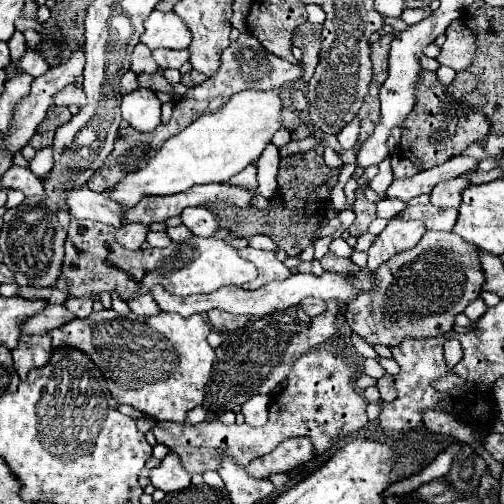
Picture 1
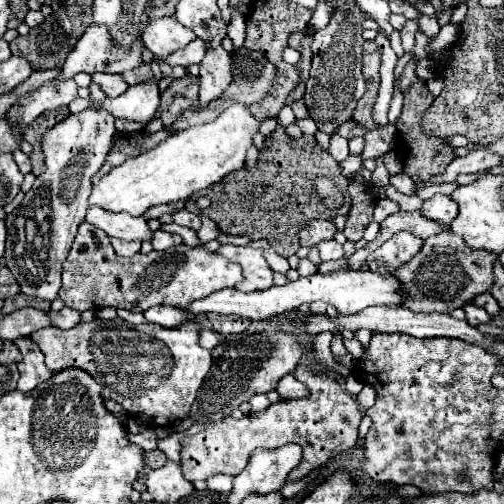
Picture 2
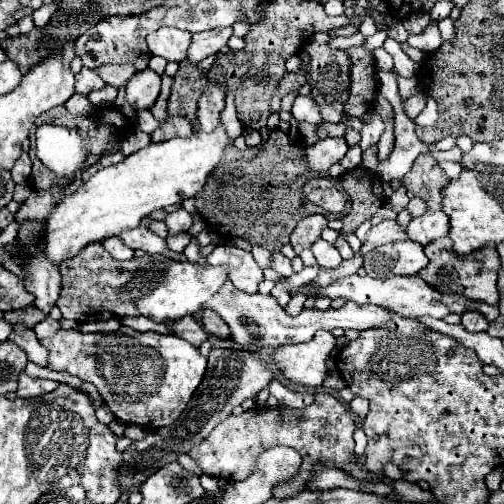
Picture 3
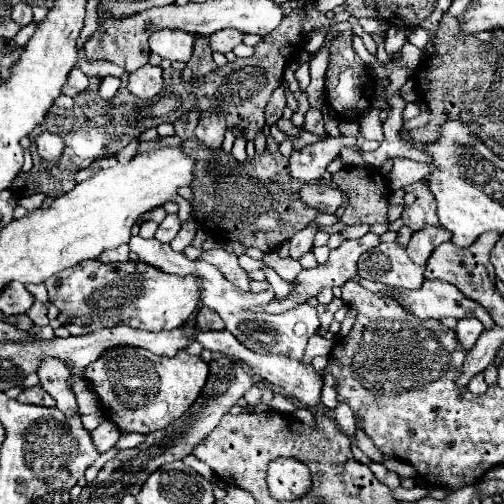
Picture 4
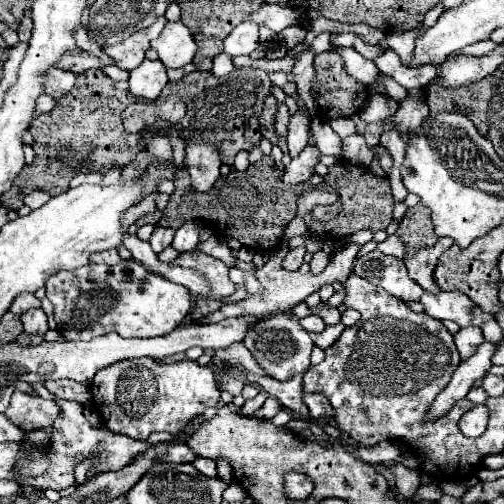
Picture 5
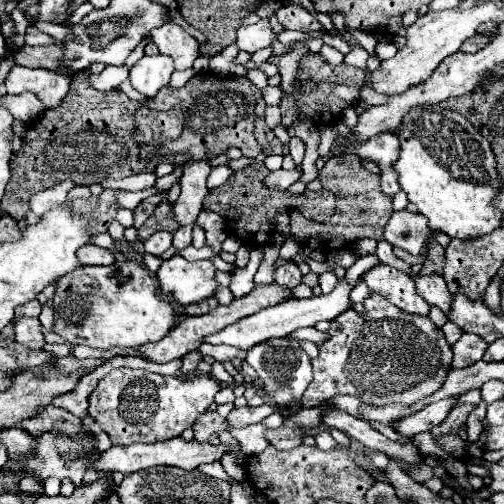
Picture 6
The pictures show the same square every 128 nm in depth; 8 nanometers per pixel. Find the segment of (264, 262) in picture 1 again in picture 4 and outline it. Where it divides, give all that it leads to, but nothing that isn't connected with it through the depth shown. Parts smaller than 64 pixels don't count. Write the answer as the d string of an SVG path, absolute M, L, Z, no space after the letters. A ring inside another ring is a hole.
M216 248L216 250L206 250L198 256L198 260L204 260L204 262L210 262L212 266L216 266L222 276L232 282L236 288L240 290L248 290L250 286L250 280L248 280L248 274L238 266L238 256L234 252L228 252L224 248Z

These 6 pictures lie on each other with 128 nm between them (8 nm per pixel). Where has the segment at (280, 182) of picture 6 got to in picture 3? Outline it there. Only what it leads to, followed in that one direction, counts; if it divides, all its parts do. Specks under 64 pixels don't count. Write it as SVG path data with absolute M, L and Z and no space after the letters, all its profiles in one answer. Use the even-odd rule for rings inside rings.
M344 138L320 140L314 146L306 146L304 148L306 166L312 172L328 172L332 164L342 160L346 150L348 150L348 144L346 144Z

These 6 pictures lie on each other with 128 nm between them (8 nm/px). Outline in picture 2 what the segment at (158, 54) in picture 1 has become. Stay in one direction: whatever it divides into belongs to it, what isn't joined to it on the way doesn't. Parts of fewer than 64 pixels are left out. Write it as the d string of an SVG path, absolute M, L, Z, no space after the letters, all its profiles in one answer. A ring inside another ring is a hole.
M196 38L192 40L192 44L188 44L182 50L176 50L174 54L170 54L168 58L164 58L170 66L190 66L190 64L198 64L202 62L204 54L208 50L208 40Z

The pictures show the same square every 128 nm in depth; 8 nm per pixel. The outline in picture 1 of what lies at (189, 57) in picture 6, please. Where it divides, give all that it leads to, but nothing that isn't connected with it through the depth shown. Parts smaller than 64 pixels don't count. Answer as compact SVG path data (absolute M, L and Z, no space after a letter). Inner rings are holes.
M154 10L148 16L148 22L144 22L144 34L140 36L140 42L146 44L150 50L156 48L170 48L170 50L182 50L188 48L192 42L192 34L188 32L188 26L174 14L174 12L160 12Z

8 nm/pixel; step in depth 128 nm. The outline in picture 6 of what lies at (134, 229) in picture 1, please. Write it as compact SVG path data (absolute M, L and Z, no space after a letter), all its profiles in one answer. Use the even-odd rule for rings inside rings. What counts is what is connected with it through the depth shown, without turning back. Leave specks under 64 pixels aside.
M86 244L84 248L80 248L80 252L76 252L76 256L82 266L110 266L110 264L114 264L114 254L110 250L92 246L92 244Z

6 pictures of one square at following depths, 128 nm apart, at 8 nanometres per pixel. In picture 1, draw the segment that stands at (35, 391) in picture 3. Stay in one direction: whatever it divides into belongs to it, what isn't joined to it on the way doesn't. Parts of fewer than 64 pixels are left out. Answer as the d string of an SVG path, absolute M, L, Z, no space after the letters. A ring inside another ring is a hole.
M22 336L16 350L12 350L14 368L22 380L26 380L28 372L34 368L42 368L52 356L52 344L48 336Z

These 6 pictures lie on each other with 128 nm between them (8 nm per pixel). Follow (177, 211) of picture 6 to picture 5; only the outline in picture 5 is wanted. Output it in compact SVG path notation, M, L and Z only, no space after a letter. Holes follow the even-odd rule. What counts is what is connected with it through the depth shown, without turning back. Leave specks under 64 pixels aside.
M198 142L186 146L184 166L190 174L190 188L196 192L206 192L214 186L220 176L220 156L210 144Z

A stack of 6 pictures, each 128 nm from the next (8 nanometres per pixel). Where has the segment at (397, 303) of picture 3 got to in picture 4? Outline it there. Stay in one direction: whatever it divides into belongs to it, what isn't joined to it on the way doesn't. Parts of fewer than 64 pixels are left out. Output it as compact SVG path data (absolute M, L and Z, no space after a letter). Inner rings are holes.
M424 280L422 288L420 290L400 290L402 298L398 300L410 314L418 316L418 318L446 318L446 316L452 316L456 320L462 320L462 318L478 318L484 328L492 328L494 326L494 320L490 318L490 314L476 302L472 302L470 298L466 298L456 286L448 284L448 282L440 282L440 280Z

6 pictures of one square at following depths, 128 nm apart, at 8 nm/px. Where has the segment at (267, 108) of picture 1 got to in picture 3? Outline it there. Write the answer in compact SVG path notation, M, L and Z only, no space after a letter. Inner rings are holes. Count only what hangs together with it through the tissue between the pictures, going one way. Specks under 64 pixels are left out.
M220 124L214 132L198 130L188 138L170 138L160 144L148 144L122 162L98 170L50 212L42 232L44 256L58 266L92 242L102 242L110 236L120 236L122 230L136 228L150 212L196 196L228 146L232 146L232 140L228 138L224 124Z

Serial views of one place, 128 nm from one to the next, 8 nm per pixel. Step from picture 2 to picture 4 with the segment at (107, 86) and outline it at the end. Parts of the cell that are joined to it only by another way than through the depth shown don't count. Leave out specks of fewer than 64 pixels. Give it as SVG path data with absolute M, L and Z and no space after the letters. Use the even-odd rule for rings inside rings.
M72 68L72 72L68 74L68 80L62 88L62 94L66 96L76 96L80 92L84 92L88 86L88 76L84 72L80 72L80 68Z

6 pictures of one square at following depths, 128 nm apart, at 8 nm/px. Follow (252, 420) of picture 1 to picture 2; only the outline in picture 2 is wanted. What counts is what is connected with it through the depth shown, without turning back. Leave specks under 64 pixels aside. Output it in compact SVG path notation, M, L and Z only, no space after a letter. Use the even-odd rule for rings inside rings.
M266 394L254 395L249 400L249 402L250 402L250 405L251 405L251 412L252 413L264 412L271 405Z

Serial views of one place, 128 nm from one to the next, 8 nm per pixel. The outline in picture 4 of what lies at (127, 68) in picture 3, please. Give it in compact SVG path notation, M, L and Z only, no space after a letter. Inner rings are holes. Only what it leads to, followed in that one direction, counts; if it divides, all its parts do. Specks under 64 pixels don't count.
M80 58L76 62L76 68L80 68L86 76L100 76L100 78L106 78L106 76L122 76L124 74L124 68L120 68L118 64L112 64L112 62L100 62L100 60L86 60L86 58Z

